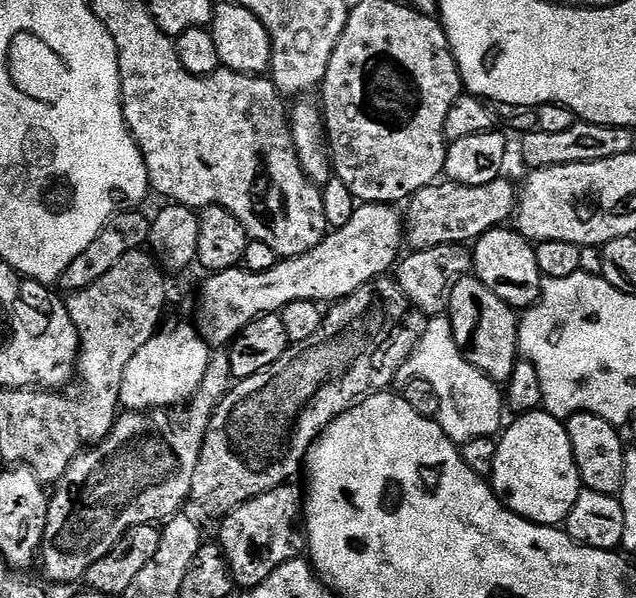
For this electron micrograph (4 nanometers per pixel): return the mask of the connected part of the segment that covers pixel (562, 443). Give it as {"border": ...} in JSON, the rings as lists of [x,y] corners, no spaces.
{"border":[[[542,408],[520,414],[514,421],[515,423],[497,438],[497,460],[493,460],[493,472],[489,476],[495,495],[505,503],[508,510],[529,519],[530,522],[536,522],[538,526],[562,527],[569,512],[573,512],[573,504],[577,504],[580,490],[584,489],[566,425]]]}

